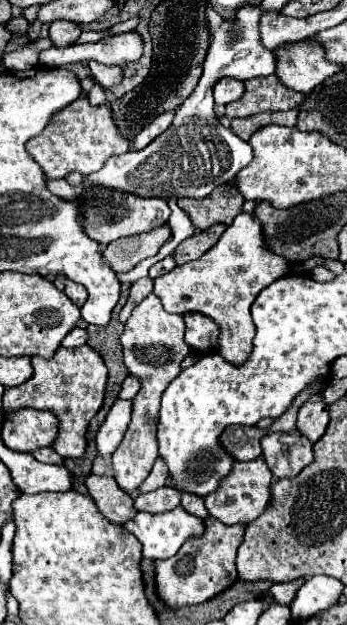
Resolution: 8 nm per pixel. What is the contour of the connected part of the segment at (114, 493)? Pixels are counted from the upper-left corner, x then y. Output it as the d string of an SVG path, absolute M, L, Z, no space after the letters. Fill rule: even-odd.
M89 475L85 481L89 495L97 503L99 511L113 523L127 523L127 519L133 519L137 509L133 507L133 497L129 497L113 477L97 477Z

